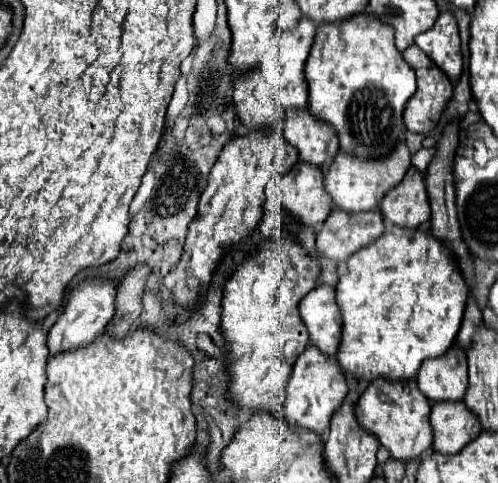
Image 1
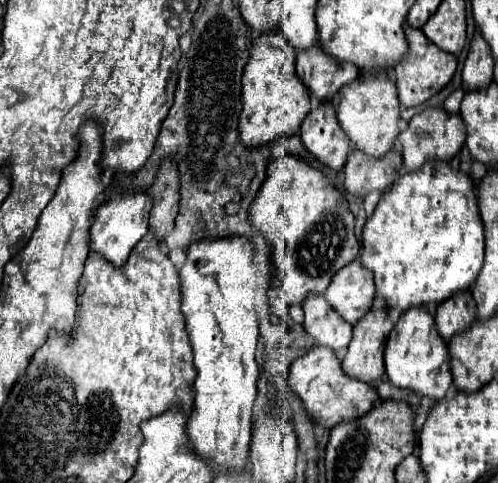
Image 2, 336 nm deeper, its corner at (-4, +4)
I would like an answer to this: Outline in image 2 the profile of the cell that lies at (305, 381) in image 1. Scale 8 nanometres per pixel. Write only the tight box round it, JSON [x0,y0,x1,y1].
[302,294,352,356]

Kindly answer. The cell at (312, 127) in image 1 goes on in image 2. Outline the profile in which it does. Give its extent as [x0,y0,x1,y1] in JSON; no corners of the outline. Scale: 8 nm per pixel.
[296,44,358,102]

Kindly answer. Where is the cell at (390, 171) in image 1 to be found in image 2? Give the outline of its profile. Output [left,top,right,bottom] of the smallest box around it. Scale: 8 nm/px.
[336,74,400,156]

